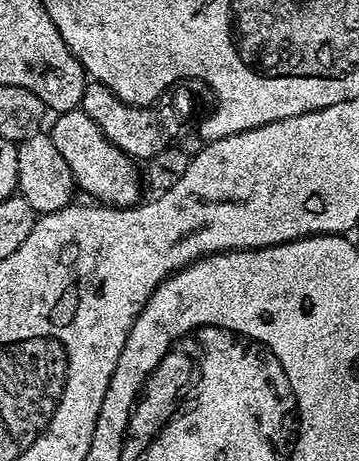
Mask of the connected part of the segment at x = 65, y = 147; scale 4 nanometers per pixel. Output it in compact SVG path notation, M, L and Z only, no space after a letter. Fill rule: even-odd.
M81 108L70 109L61 113L57 123L49 130L53 139L53 147L61 151L65 163L69 163L69 171L73 171L73 179L80 190L88 193L88 198L107 207L130 207L140 204L139 185L141 189L141 173L135 170L137 161L125 151L118 149L102 133L101 127Z

